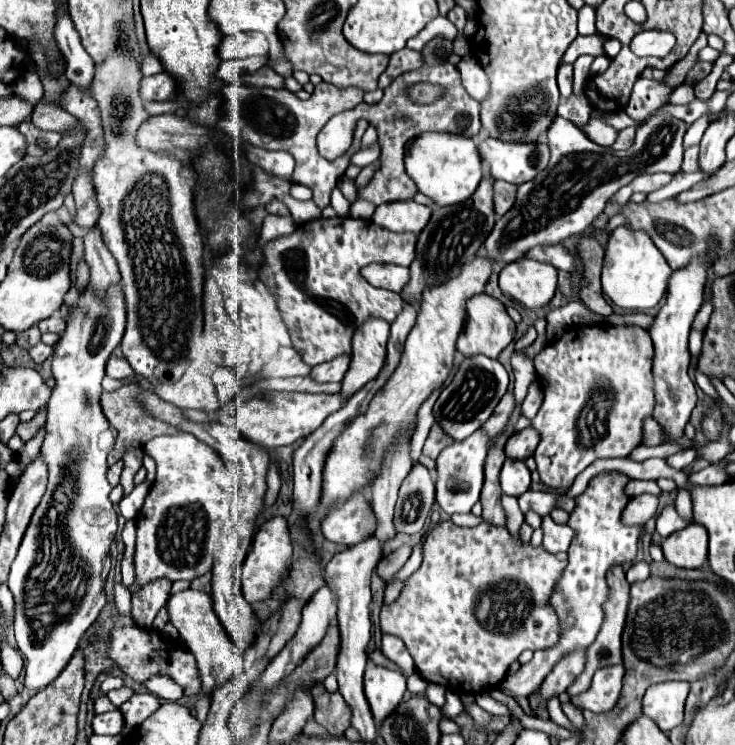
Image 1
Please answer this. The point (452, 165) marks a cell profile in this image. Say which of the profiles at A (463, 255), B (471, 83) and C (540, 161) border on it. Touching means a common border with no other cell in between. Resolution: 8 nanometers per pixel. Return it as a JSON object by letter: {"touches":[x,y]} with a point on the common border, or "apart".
{"A":{"touches":[465,200]},"B":"apart","C":{"touches":[480,157]}}

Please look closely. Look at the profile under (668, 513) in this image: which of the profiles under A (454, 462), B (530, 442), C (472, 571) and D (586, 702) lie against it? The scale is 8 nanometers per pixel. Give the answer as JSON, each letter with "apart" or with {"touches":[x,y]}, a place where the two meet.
{"A":"apart","B":"apart","C":"apart","D":"apart"}

